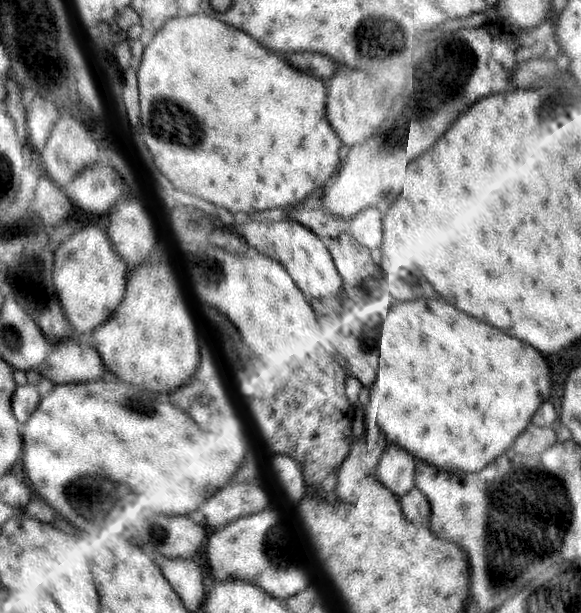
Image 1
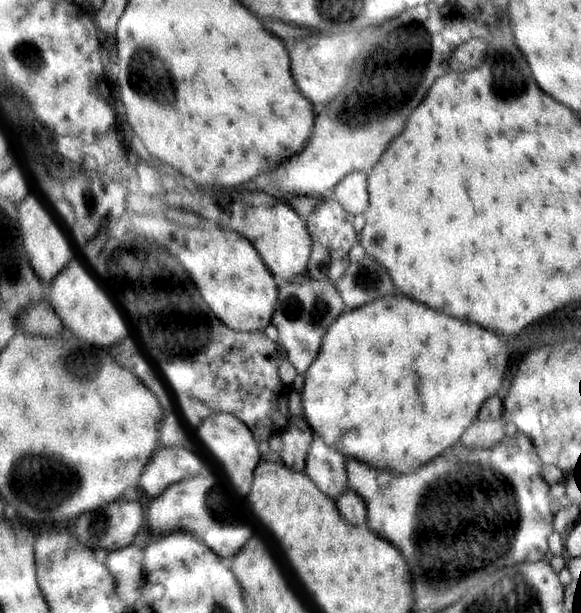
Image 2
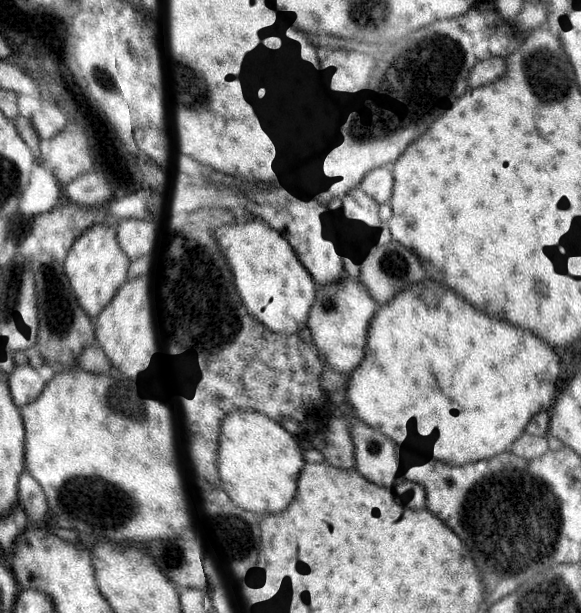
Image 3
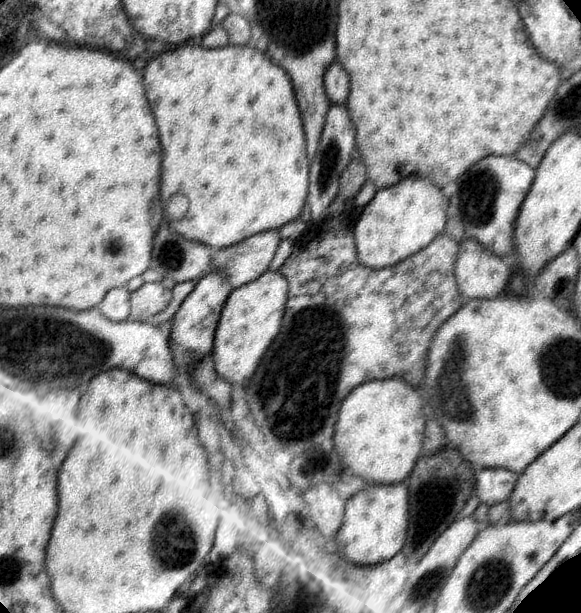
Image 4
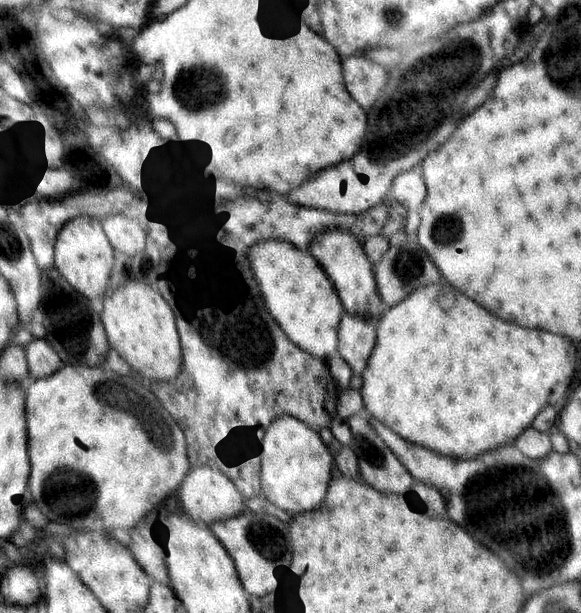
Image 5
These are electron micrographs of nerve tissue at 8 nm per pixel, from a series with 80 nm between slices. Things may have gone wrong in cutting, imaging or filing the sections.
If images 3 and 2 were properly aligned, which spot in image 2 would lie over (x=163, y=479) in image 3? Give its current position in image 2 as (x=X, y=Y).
(x=101, y=450)

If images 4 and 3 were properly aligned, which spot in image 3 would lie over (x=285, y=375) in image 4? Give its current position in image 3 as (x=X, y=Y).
(x=199, y=273)

